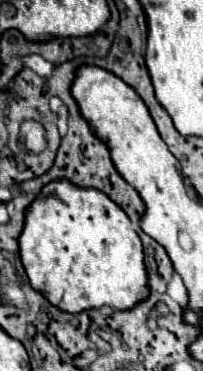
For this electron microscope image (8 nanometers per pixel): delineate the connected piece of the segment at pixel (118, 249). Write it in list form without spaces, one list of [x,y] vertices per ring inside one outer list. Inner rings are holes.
[[[55,179],[47,185],[43,185],[41,193],[25,209],[25,225],[23,225],[23,231],[19,235],[19,255],[21,255],[21,263],[25,267],[25,273],[29,277],[31,287],[37,293],[41,293],[51,305],[55,305],[57,309],[67,311],[67,313],[81,313],[81,311],[87,311],[87,309],[99,309],[103,305],[107,305],[111,309],[131,309],[131,305],[135,305],[135,301],[141,301],[143,297],[147,297],[147,273],[145,273],[145,265],[143,265],[143,245],[141,245],[141,239],[135,233],[127,213],[115,201],[111,201],[105,193],[101,193],[97,189],[79,187],[79,185],[71,183],[69,179]]]

